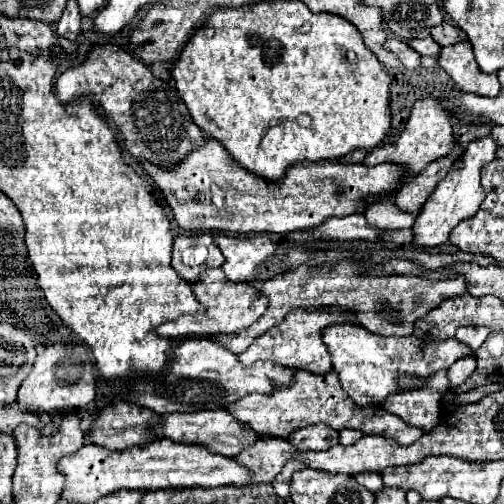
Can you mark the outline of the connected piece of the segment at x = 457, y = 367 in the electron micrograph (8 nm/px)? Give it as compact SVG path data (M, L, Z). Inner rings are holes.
M466 356L466 358L456 360L447 370L450 384L452 384L452 386L462 384L474 370L476 370L476 358L474 358L474 356Z

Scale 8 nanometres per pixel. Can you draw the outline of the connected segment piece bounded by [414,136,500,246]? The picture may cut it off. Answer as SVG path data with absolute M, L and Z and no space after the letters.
M484 136L484 138L478 138L478 140L468 144L468 148L462 154L462 166L450 168L446 178L438 182L436 190L432 192L428 202L422 206L418 222L414 224L414 232L416 232L414 242L416 244L438 246L438 244L448 240L452 228L458 222L474 216L474 212L480 208L482 200L486 198L486 194L482 192L482 184L480 184L480 170L482 170L482 166L486 166L488 162L492 162L496 158L498 148L500 146L494 142L492 136Z

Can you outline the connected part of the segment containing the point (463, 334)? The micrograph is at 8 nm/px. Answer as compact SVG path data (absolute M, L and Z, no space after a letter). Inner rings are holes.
M462 326L462 328L458 328L458 332L456 332L456 340L460 340L460 342L464 342L466 346L470 346L472 350L476 350L484 340L486 340L486 336L490 334L490 330L488 328L474 328L474 326Z

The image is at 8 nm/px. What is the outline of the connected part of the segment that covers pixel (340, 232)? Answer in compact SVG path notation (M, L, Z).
M352 214L346 218L330 218L322 226L316 228L318 238L334 238L342 242L350 242L350 240L376 242L382 234L384 230L370 226L364 214Z

